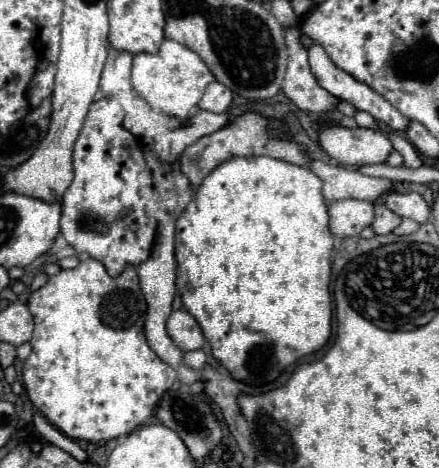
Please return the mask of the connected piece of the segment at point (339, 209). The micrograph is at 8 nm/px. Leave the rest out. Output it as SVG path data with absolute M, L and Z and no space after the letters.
M343 199L341 203L333 203L329 207L329 217L331 217L329 229L333 235L353 237L373 223L375 211L371 201Z

